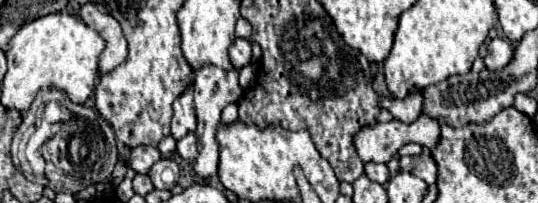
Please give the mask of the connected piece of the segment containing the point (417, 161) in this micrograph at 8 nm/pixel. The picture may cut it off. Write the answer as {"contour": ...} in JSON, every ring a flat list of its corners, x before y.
{"contour":[[426,154,402,156,400,158,400,170,422,178,428,186,436,182,436,162,432,160,432,156,426,156]]}

